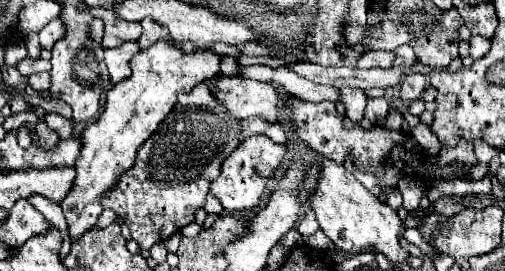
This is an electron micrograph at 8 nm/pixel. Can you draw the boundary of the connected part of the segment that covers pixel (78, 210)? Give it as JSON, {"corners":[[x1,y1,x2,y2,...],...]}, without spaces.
{"corners":[[158,42,148,50,140,50,130,60,130,68,132,76,108,90,108,100,104,112,100,114,100,120,90,122,82,132,82,148,74,164,76,178,68,196,60,204,68,222,68,234,72,242,94,228,98,216,102,214,102,196,112,186,116,186,116,180,128,168,132,168,140,144,144,144,144,140,148,140,148,136,166,118,166,114,176,104,176,96,180,92,190,92,204,78,220,74,220,56,206,50,184,54,176,46]]}

